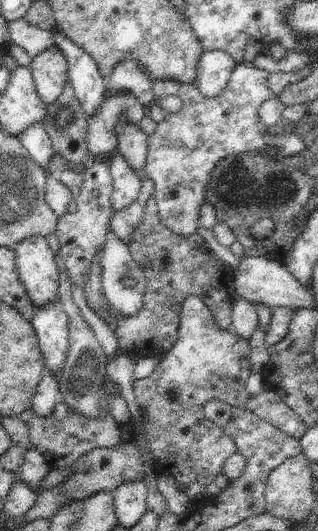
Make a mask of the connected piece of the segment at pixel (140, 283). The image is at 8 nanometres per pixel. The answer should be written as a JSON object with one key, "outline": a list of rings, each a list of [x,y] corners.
{"outline":[[[110,229],[106,237],[103,255],[100,264],[102,265],[102,290],[110,305],[120,313],[121,316],[130,318],[136,316],[144,308],[144,295],[146,294],[146,275],[132,258],[129,245],[123,243],[116,233]]]}

